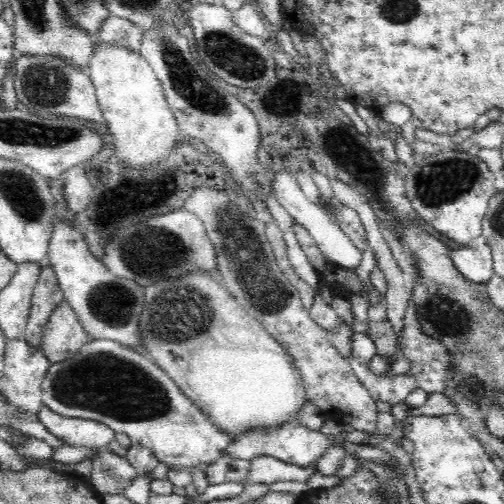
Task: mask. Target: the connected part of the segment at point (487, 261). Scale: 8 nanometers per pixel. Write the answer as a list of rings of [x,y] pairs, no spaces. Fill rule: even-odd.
[[[460,244],[456,250],[448,249],[448,256],[460,274],[476,285],[488,282],[495,274],[490,245],[468,246],[468,244]]]

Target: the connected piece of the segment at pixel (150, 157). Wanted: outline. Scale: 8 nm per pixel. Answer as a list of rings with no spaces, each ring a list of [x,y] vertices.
[[[96,43],[87,70],[117,155],[129,166],[150,166],[166,158],[180,139],[180,128],[151,64],[139,52],[118,43]]]

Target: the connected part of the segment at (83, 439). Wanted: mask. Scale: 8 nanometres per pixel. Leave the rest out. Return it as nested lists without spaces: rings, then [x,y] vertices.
[[[44,404],[37,416],[52,434],[72,447],[104,447],[115,441],[115,432],[94,420],[64,417]]]

